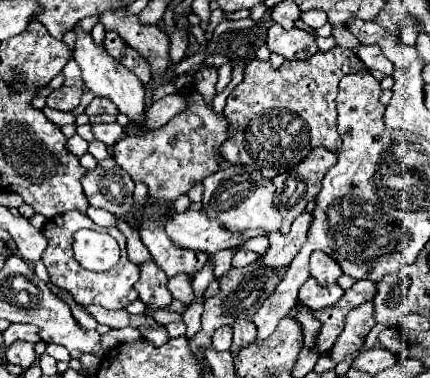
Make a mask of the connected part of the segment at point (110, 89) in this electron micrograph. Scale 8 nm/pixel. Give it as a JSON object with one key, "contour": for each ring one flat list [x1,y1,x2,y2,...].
{"contour":[[74,26,70,28,74,34,76,34,76,46,74,46,74,52,72,52,72,58,76,60,76,64,80,66,82,70,82,80,84,84,94,92,94,96,102,96,102,98,110,98,118,110,122,114,126,114,136,126,140,126,142,118,144,118,144,110,146,110,146,102,144,102,144,86,142,82,130,74,130,70,126,70,120,62,116,62,106,50,104,46,98,46,94,44,90,32]]}

